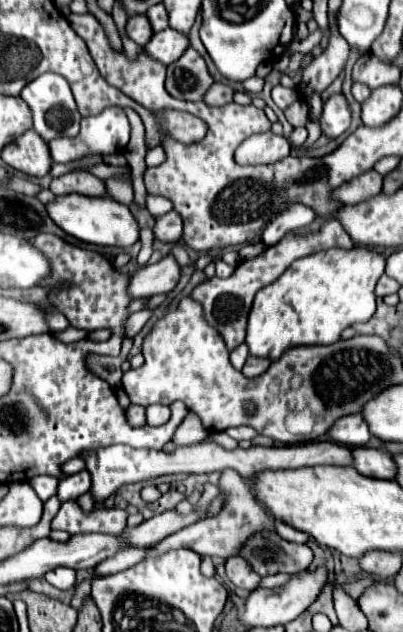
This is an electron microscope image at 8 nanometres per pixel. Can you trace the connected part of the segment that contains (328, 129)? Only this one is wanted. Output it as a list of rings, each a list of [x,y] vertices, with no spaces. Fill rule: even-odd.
[[[331,95],[323,103],[323,113],[321,113],[321,129],[327,137],[335,139],[341,133],[345,133],[351,125],[351,109],[345,99],[345,95]]]

